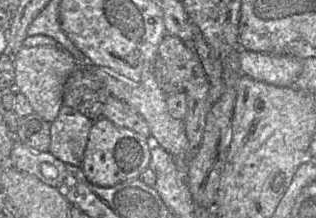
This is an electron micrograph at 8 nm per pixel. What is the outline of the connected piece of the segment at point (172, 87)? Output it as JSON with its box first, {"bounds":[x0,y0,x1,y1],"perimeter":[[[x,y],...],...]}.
{"bounds":[153,34,200,94],"perimeter":[[[166,34],[158,48],[153,74],[166,94],[185,92],[194,68],[200,63],[195,51],[183,40]]]}

